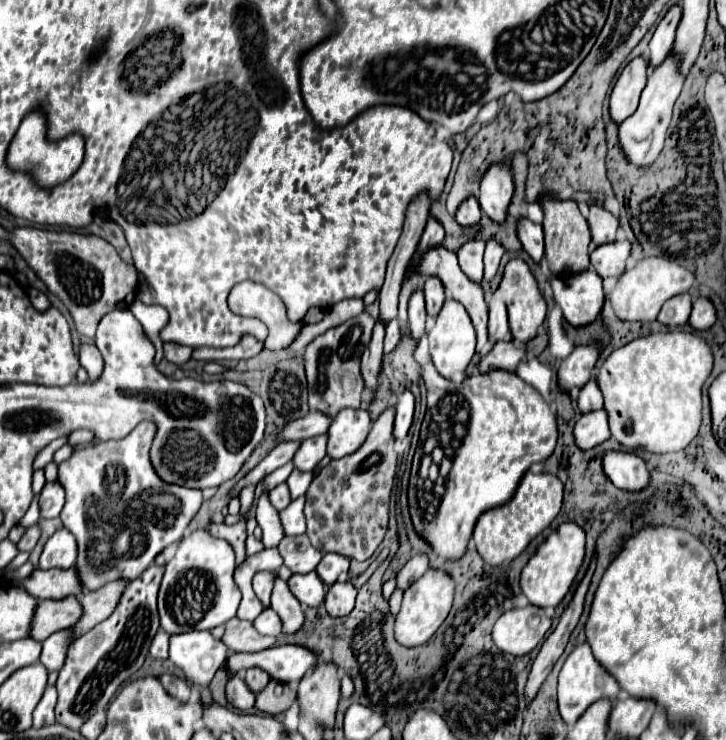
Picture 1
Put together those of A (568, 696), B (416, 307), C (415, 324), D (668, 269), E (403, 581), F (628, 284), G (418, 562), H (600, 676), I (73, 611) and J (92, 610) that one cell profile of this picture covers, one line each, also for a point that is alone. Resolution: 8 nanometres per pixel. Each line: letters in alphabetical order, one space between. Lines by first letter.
A H
B C
D F
E G
I
J

